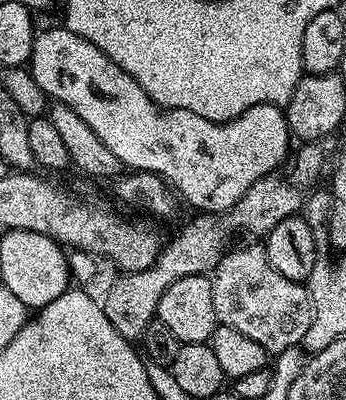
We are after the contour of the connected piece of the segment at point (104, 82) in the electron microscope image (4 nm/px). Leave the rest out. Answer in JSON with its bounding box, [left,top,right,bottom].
[26,25,289,213]

